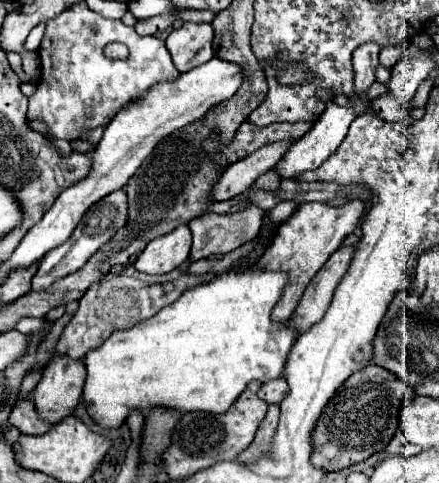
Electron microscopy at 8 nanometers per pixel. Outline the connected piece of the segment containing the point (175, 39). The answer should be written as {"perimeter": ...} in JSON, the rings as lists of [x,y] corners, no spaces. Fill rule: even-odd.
{"perimeter":[[[184,23],[174,29],[166,39],[166,47],[176,69],[184,73],[210,61],[214,57],[212,39],[214,29],[210,23]]]}

